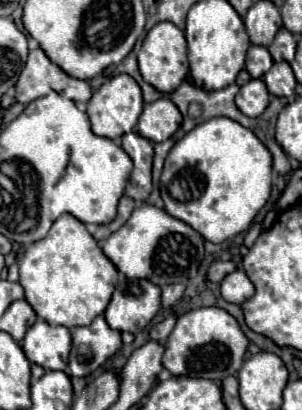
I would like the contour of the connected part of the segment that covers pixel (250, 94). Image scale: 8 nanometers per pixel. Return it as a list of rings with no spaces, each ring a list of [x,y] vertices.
[[[261,78],[249,80],[245,86],[241,86],[239,94],[235,96],[237,108],[247,116],[259,116],[269,106],[271,94]]]

